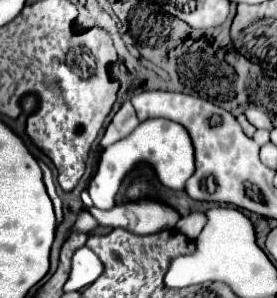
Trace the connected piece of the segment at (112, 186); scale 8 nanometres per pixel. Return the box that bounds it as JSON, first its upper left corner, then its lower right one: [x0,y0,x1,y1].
[89,119,195,209]

